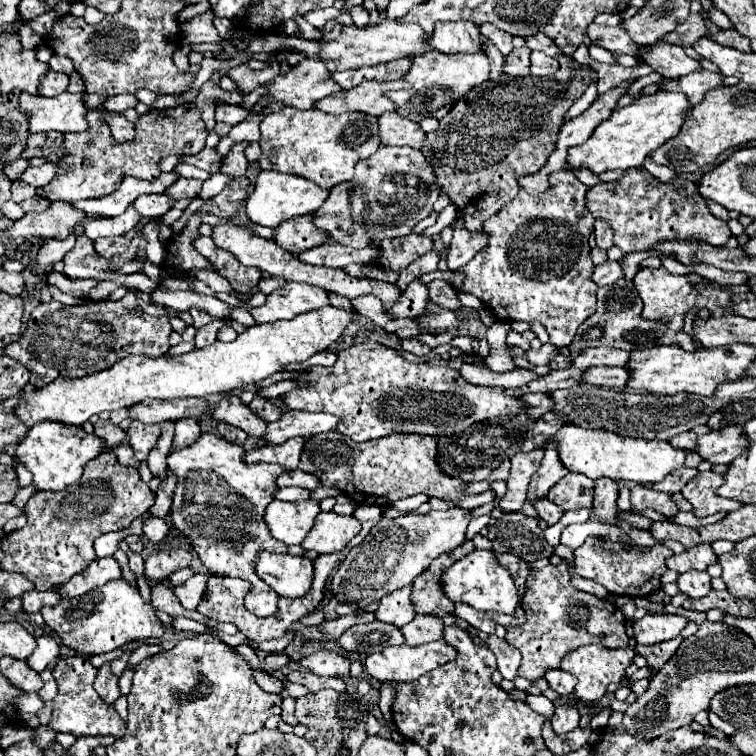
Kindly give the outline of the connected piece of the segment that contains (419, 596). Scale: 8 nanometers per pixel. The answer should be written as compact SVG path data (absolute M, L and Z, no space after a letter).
M464 542L460 548L456 548L450 554L444 554L432 562L432 568L422 572L414 584L412 584L412 604L416 614L432 614L444 620L446 626L454 624L456 614L454 614L454 604L444 598L444 592L440 590L440 574L450 566L452 562L464 558L474 550L472 542Z

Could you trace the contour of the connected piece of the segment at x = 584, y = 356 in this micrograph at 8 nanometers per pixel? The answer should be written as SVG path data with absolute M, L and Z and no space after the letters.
M588 348L572 358L572 366L586 370L590 366L624 366L628 362L628 352L620 348Z

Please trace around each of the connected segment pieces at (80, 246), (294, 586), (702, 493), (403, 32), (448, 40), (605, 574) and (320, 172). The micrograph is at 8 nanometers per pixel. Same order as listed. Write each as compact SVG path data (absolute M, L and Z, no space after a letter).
M78 236L74 248L64 256L64 276L70 280L96 280L108 274L110 262L96 256L92 242L86 236Z
M260 550L254 570L258 578L272 586L280 596L288 598L300 598L308 594L312 584L312 560L304 556L270 554Z
M700 472L696 474L684 488L682 488L682 496L692 504L692 514L698 518L716 514L716 512L732 512L736 508L740 508L742 504L730 498L720 498L716 496L716 486L720 486L720 482L724 480L724 474L716 474L716 472Z
M384 20L380 24L372 26L344 26L342 34L336 36L334 40L320 40L320 52L318 58L326 64L330 72L334 70L352 70L360 66L378 66L396 58L406 58L408 54L424 54L430 50L428 40L424 40L424 32L420 26L412 24L400 24L394 20Z
M438 22L430 44L442 54L474 54L480 50L480 30L472 22Z
M590 536L580 548L576 548L574 570L578 576L602 584L610 594L644 598L660 590L660 576L668 570L664 566L668 554L670 552L662 544L650 548L648 552L638 552L638 550L626 550L626 544L622 542L610 542L610 540Z
M284 106L278 112L270 112L264 116L264 120L260 122L260 132L260 170L296 174L316 182L324 190L330 190L332 186L352 178L354 166L374 154L374 150L380 146L380 138L376 134L376 118L360 112L334 116L314 108L292 110L292 106Z

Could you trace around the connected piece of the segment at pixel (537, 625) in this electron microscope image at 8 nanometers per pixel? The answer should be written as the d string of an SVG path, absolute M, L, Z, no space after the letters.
M562 560L560 564L548 564L540 570L530 570L526 580L526 594L522 598L522 608L526 610L526 622L522 626L506 628L506 642L520 650L522 664L518 668L518 676L526 680L538 680L548 670L560 668L560 658L564 654L586 646L600 644L610 650L626 648L626 618L622 610L606 600L582 590L576 590L568 578L568 564Z

